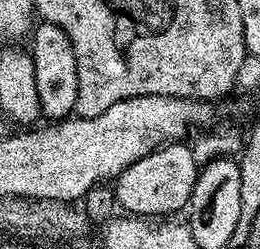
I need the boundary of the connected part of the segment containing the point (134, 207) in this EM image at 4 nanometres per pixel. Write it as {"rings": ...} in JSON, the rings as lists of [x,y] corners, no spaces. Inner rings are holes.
{"rings":[[[174,142],[157,148],[151,154],[139,158],[115,181],[115,200],[125,207],[126,213],[137,218],[165,218],[168,212],[177,212],[185,203],[193,200],[193,187],[197,181],[199,163],[188,148],[188,143]]]}

